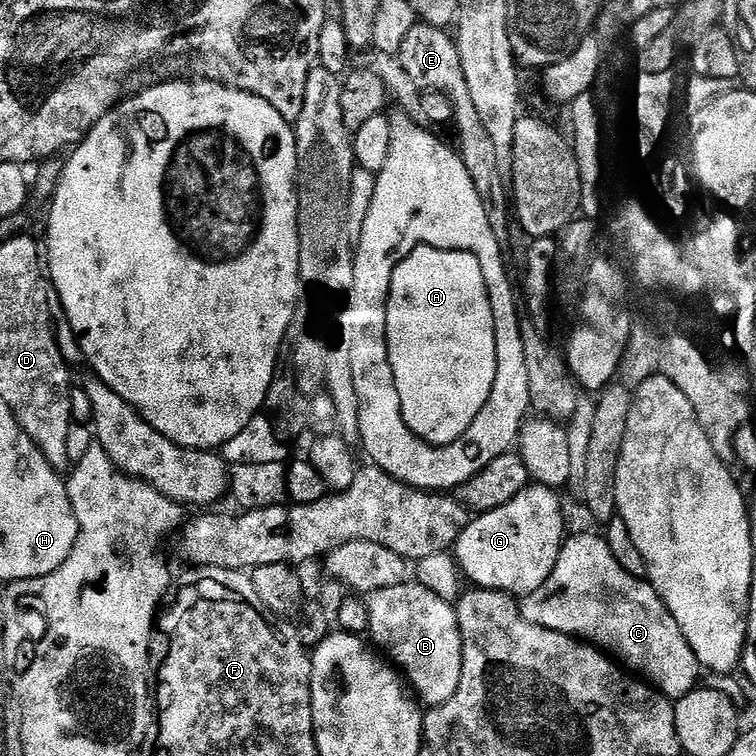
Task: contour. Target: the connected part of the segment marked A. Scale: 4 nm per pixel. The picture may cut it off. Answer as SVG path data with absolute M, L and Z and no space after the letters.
M420 241L419 244L413 245L410 256L397 260L392 266L391 276L388 277L387 296L384 296L383 303L378 305L383 308L384 359L389 371L392 372L392 389L395 389L400 422L404 426L404 431L408 432L416 443L423 444L425 448L430 448L433 452L447 451L468 436L473 424L480 419L481 412L488 408L489 400L492 400L496 389L496 377L500 373L499 341L496 341L496 312L493 307L492 293L489 292L487 276L484 276L483 267L480 265L480 255L471 249L451 250L437 244L429 244L428 241Z

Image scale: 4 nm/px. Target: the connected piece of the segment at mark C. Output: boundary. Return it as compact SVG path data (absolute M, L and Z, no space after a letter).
M584 532L581 536L569 535L560 546L558 562L554 570L550 570L550 578L546 578L542 586L523 597L520 609L530 622L546 630L574 636L615 658L629 673L651 684L657 692L673 702L690 694L701 683L700 663L694 650L690 650L690 642L686 642L678 622L674 622L674 614L670 614L670 610L647 579L626 574L626 570L618 566L618 558L614 558L603 535L595 536L592 532Z

